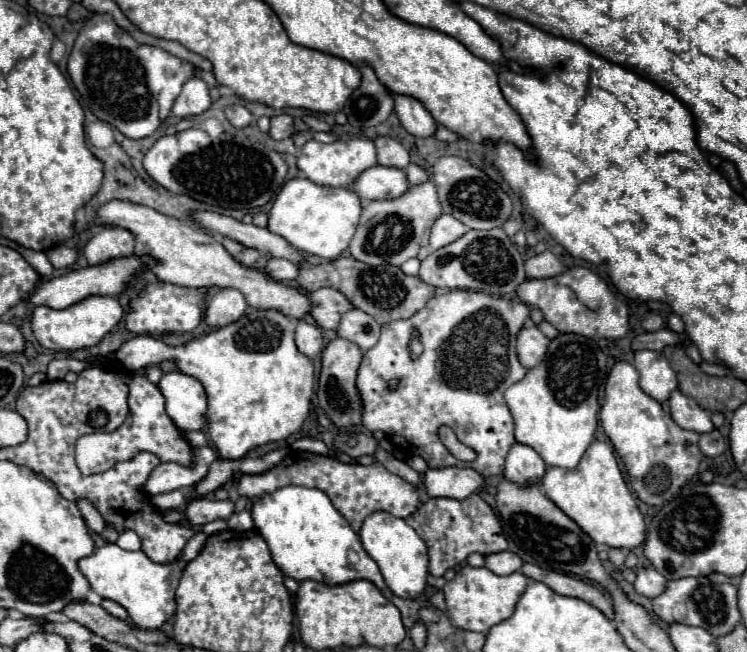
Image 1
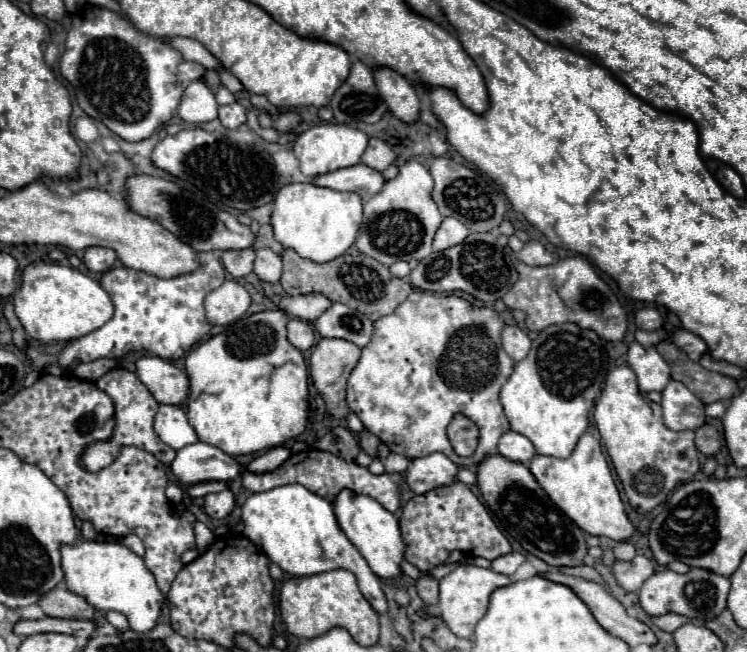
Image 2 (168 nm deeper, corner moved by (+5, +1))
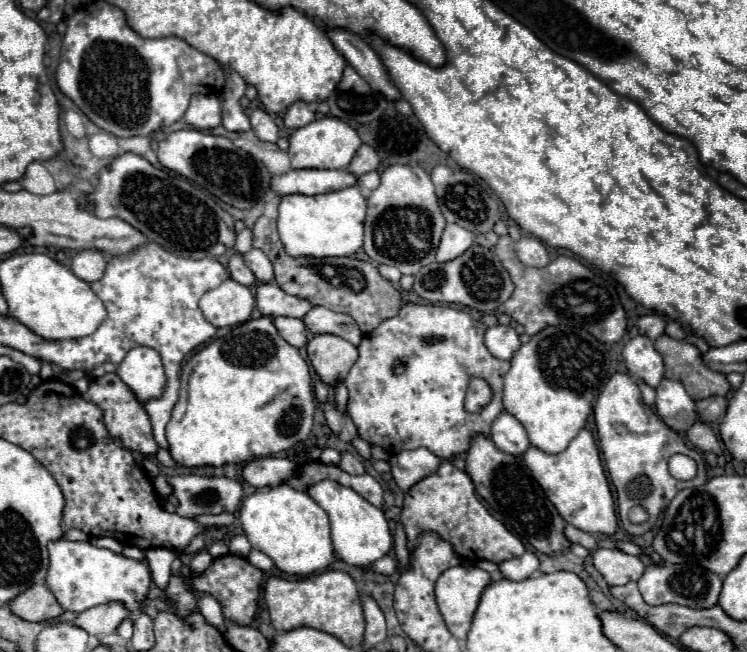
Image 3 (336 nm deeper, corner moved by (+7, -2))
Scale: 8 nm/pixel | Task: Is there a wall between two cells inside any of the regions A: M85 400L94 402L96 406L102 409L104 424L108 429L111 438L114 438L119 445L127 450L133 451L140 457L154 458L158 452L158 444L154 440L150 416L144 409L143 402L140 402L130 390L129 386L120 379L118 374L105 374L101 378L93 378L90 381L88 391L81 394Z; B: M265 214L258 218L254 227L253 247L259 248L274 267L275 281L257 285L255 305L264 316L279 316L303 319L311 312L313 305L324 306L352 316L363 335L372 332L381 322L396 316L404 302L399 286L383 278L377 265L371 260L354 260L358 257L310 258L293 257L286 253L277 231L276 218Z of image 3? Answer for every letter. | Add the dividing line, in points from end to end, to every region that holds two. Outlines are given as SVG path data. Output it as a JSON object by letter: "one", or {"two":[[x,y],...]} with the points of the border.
{"A":"one","B":{"two":[[274,282],[288,294],[307,299],[313,304]]}}

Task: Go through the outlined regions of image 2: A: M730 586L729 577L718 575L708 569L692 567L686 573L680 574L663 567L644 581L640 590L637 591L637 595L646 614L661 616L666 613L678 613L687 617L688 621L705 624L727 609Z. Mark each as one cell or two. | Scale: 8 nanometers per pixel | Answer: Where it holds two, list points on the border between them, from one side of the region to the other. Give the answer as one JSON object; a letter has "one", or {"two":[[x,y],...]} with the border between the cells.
{"A":"one"}

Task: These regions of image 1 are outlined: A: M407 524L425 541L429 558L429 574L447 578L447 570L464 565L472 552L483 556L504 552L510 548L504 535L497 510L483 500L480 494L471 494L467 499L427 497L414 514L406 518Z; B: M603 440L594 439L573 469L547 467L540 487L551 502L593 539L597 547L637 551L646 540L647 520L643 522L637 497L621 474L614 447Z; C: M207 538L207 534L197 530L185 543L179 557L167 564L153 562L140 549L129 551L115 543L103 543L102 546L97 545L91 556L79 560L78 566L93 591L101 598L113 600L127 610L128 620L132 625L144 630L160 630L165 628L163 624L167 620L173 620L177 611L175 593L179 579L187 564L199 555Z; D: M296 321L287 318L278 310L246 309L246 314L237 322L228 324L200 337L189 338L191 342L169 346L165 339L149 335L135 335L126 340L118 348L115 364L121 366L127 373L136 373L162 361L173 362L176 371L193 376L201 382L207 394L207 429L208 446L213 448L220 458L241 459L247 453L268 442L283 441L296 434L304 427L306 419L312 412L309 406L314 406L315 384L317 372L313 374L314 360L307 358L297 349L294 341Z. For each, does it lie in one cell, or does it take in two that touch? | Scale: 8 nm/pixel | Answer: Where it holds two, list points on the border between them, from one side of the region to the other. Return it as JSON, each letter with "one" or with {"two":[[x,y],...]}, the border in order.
{"A":"one","B":"one","C":"one","D":"one"}

